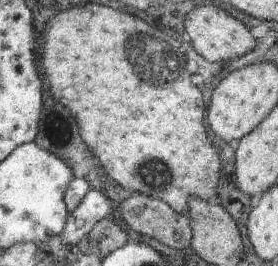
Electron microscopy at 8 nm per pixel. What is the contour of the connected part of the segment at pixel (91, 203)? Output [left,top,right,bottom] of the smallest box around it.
[61,188,112,246]

